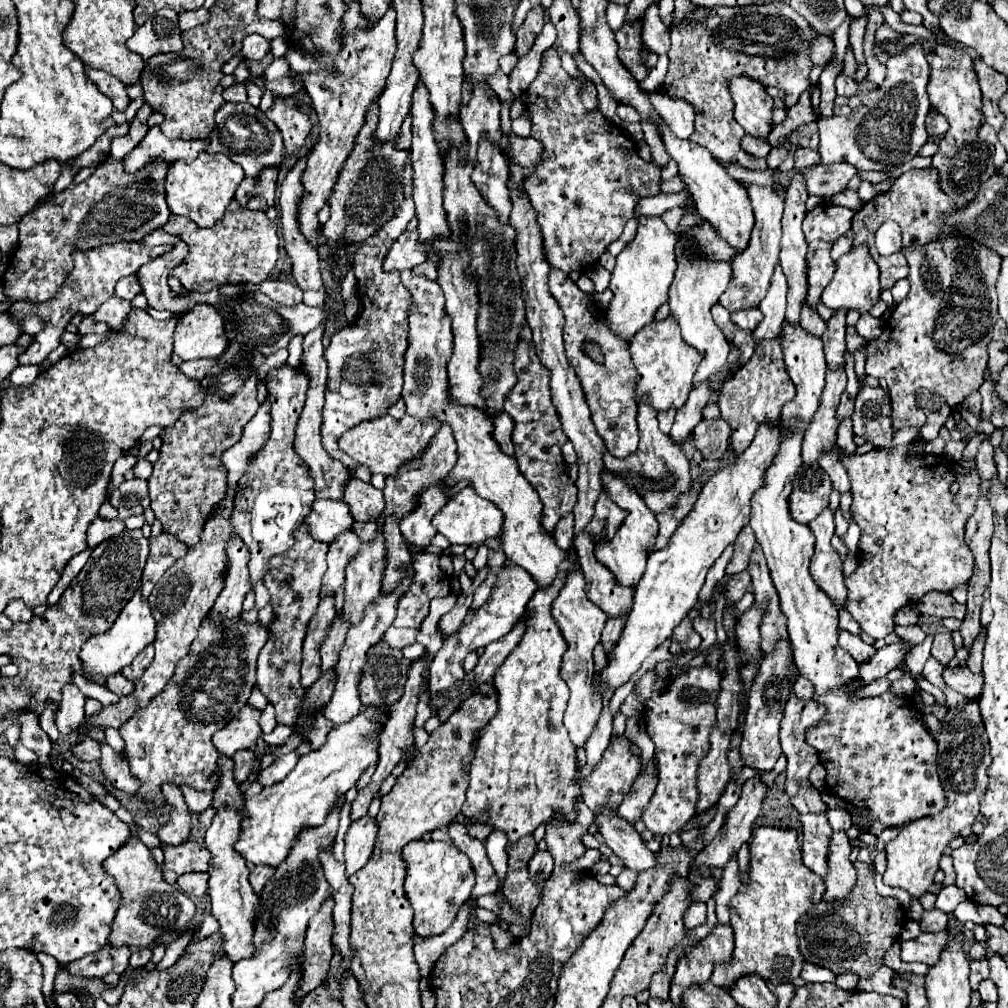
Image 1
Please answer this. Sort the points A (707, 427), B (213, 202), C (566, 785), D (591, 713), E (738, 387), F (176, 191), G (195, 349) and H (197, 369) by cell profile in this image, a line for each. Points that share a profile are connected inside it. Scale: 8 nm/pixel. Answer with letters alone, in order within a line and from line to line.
A
B F
C
D
E
G
H

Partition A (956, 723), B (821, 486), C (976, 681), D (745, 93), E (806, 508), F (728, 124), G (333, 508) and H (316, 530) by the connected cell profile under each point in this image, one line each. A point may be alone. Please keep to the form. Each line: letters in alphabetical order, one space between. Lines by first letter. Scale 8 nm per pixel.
A
B E
C
D
F
G H

